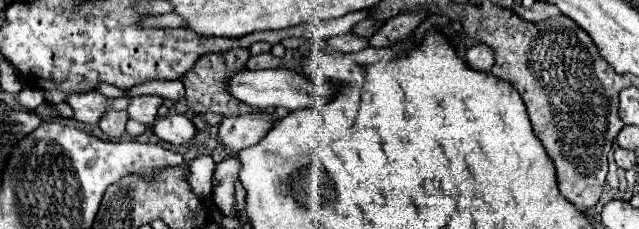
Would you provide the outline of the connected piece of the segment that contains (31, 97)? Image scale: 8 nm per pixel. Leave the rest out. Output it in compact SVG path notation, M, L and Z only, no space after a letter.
M25 87L19 93L18 101L19 101L19 104L24 109L34 110L40 104L45 102L45 98L44 98L43 92L40 89L38 88L34 89L32 87Z

